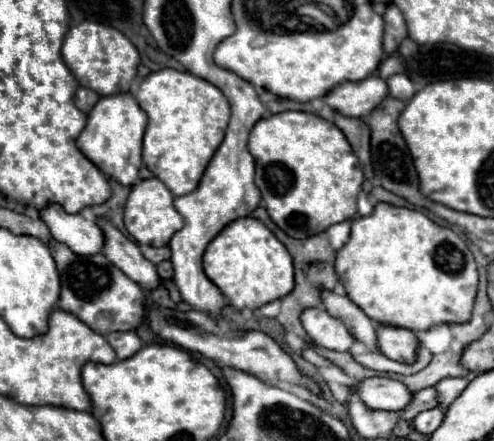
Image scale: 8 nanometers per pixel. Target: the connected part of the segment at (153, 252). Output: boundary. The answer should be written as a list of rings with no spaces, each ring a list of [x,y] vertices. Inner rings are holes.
[[[140,245],[142,249],[142,255],[152,261],[152,263],[160,263],[160,261],[166,261],[170,259],[170,249],[168,247],[150,247],[150,245]]]

